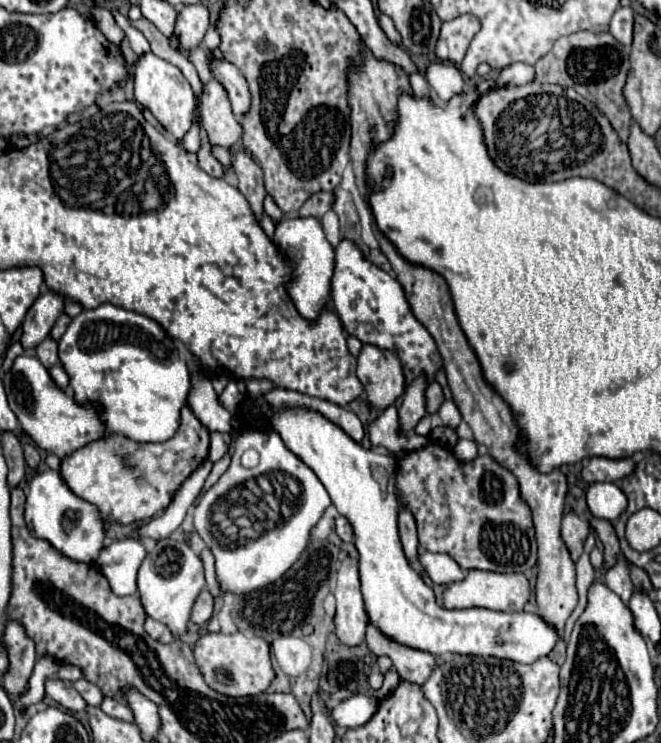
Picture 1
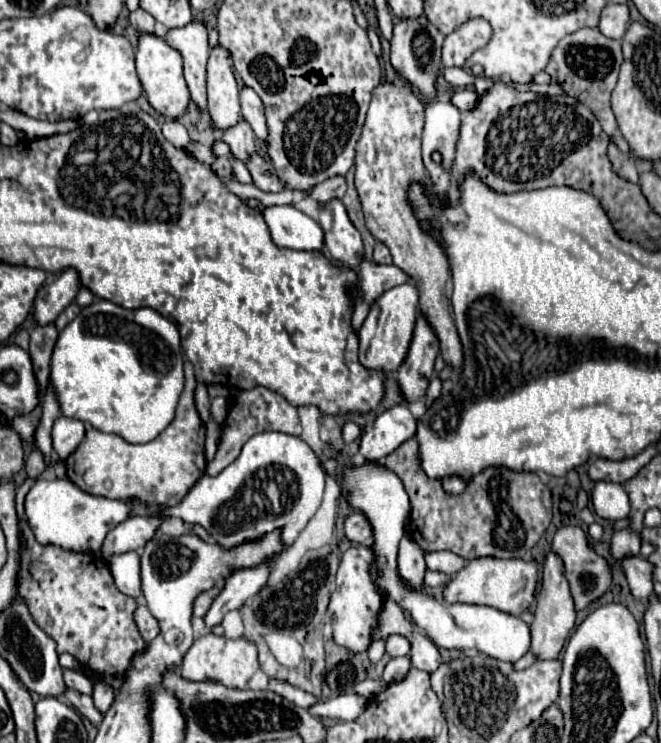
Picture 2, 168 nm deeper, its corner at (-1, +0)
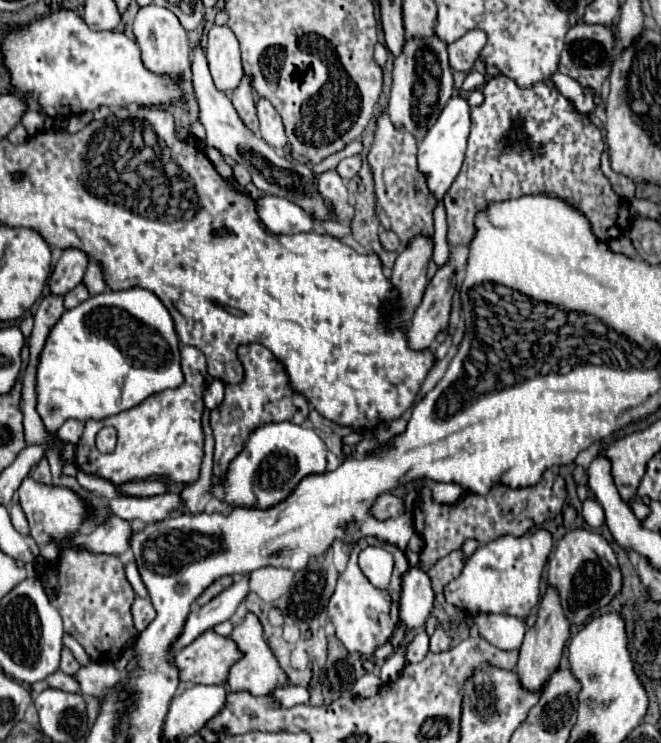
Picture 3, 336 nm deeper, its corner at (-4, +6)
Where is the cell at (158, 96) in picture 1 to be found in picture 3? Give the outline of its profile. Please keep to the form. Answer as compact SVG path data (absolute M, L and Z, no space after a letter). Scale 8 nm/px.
M156 4L140 8L140 12L134 18L134 36L142 50L142 62L150 72L154 72L158 76L176 76L176 78L184 78L188 74L190 42L186 38L184 28L178 22L178 18L170 10L160 8Z

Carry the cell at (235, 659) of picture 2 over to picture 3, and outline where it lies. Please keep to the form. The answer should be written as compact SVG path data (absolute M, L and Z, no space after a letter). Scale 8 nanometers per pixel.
M206 630L174 656L174 664L180 670L182 682L224 686L228 682L230 668L242 656L244 652L238 648L238 644L234 644L232 638Z

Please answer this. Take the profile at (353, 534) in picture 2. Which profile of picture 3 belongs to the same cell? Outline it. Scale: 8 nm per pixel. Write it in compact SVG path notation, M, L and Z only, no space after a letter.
M382 494L376 498L376 502L370 508L370 514L376 520L388 520L402 514L402 498L396 498L392 494Z

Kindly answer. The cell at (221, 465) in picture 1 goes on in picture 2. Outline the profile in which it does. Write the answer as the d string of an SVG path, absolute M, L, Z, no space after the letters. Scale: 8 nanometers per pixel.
M255 386L251 390L241 390L233 404L231 410L221 426L221 438L219 438L219 446L217 446L217 454L215 458L207 464L207 474L209 476L217 476L225 466L229 466L237 456L241 446L257 432L269 432L269 430L277 430L277 432L285 432L285 434L293 434L299 436L301 434L301 420L299 420L299 412L295 406L291 406L283 396L279 396L277 392L265 388L265 386Z

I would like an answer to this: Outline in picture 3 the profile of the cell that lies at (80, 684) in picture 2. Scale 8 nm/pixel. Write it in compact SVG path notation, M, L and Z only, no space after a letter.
M64 648L64 650L62 650L62 662L60 662L60 670L62 670L64 674L74 676L74 674L78 672L78 668L80 668L80 664L74 660L74 656L70 654L70 650L68 650L68 648Z

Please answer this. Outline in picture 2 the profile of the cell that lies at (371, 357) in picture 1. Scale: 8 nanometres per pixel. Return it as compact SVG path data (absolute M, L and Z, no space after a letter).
M411 282L399 284L383 292L371 304L367 318L359 328L359 360L363 366L383 370L387 374L389 370L395 370L403 364L409 350L411 336L413 336L413 328L415 328L417 306L419 306L419 290Z

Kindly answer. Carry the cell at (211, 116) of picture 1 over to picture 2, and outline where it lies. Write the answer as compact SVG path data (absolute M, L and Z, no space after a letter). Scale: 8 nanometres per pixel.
M219 44L211 48L207 64L207 94L209 116L217 128L225 130L239 122L239 86L233 74L231 52Z

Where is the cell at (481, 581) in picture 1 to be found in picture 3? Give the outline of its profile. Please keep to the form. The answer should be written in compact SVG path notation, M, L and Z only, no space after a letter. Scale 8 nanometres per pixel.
M546 530L522 538L502 536L484 544L466 560L462 574L444 588L446 602L466 612L506 612L526 618L540 600L540 578L550 550L552 536Z

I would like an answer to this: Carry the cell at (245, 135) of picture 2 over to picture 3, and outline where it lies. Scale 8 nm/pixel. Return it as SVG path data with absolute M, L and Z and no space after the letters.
M244 76L242 84L232 92L232 104L240 116L240 120L254 132L258 134L258 116L256 116L256 106L254 106L254 98L252 98L252 86L250 86L250 78Z

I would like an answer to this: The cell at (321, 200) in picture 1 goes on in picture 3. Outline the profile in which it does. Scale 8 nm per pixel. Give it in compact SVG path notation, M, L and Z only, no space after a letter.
M350 156L350 158L340 160L340 164L336 166L336 172L340 174L340 178L342 178L344 182L348 182L348 180L360 170L360 164L362 164L360 156Z

